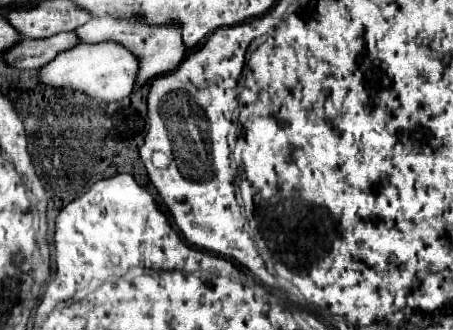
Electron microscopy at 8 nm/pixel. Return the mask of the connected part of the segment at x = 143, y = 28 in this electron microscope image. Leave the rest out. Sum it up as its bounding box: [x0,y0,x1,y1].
[74,16,186,92]

